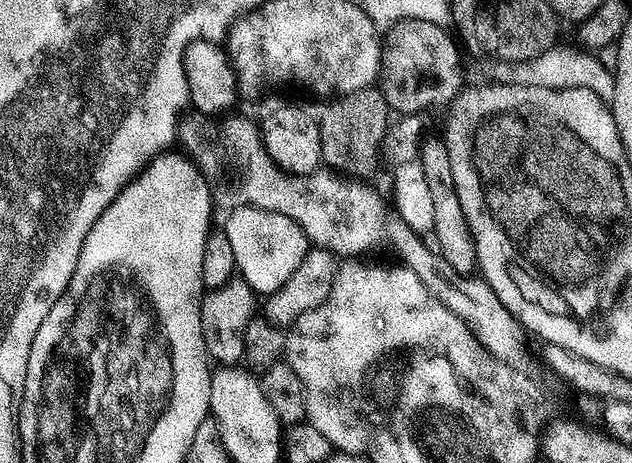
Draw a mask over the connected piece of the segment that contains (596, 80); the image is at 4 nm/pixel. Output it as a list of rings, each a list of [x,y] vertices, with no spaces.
[[[557,44],[534,56],[530,60],[521,62],[498,62],[495,60],[487,63],[488,70],[493,75],[495,81],[506,82],[508,84],[526,84],[527,86],[537,86],[538,88],[590,88],[594,96],[601,98],[603,102],[611,103],[614,96],[614,84],[616,75],[602,59],[593,51],[587,48],[576,46],[563,46]]]

